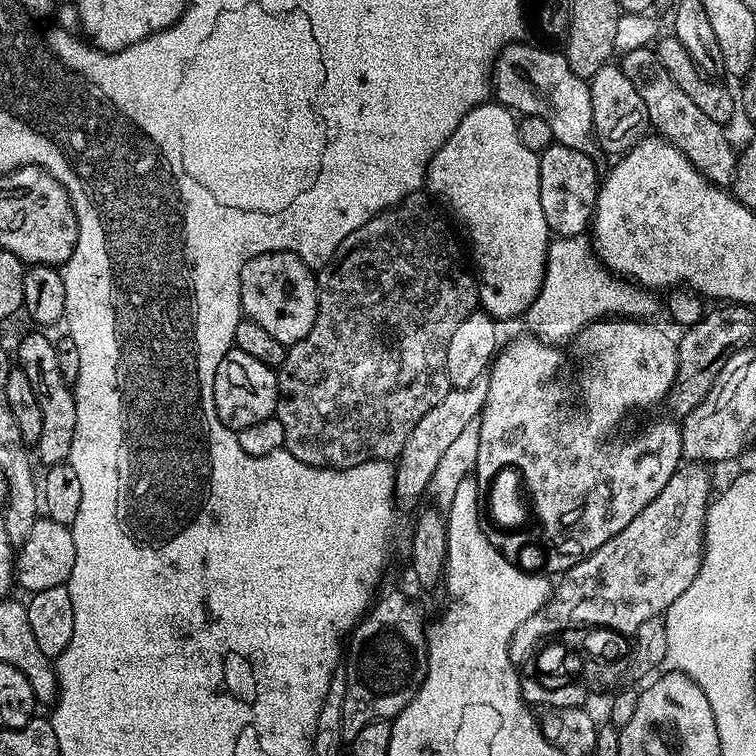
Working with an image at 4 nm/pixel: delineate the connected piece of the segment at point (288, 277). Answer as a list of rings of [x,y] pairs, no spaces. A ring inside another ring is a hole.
[[[267,252],[242,270],[240,307],[249,320],[258,322],[274,339],[291,346],[306,338],[316,321],[317,273],[294,252]]]

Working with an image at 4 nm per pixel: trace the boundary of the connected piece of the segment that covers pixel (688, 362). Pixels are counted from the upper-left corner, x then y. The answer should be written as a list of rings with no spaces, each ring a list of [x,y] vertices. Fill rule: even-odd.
[[[733,305],[717,307],[718,310],[707,311],[694,327],[685,329],[677,339],[679,356],[679,372],[676,384],[669,392],[669,405],[674,405],[677,417],[688,416],[690,410],[698,406],[699,402],[709,393],[713,382],[716,381],[722,366],[738,349],[745,347],[754,332],[753,312],[747,305]]]

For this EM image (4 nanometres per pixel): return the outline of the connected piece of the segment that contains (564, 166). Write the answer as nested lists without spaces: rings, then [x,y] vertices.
[[[553,142],[547,150],[539,153],[539,157],[538,186],[542,194],[542,214],[546,214],[549,233],[557,237],[585,235],[596,212],[596,196],[600,193],[602,179],[601,173],[596,173],[596,164],[591,160],[591,155]]]

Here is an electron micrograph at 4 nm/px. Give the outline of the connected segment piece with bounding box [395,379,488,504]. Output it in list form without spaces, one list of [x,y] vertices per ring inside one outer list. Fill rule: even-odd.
[[[487,379],[478,382],[470,382],[470,386],[465,388],[453,388],[414,426],[406,446],[400,451],[398,463],[395,465],[396,470],[396,494],[395,499],[404,504],[412,504],[419,498],[423,492],[429,491],[432,483],[434,470],[438,470],[438,462],[442,462],[442,454],[446,454],[446,446],[462,434],[465,426],[470,426],[470,422],[480,419],[480,411],[484,409],[486,394],[488,393]]]

